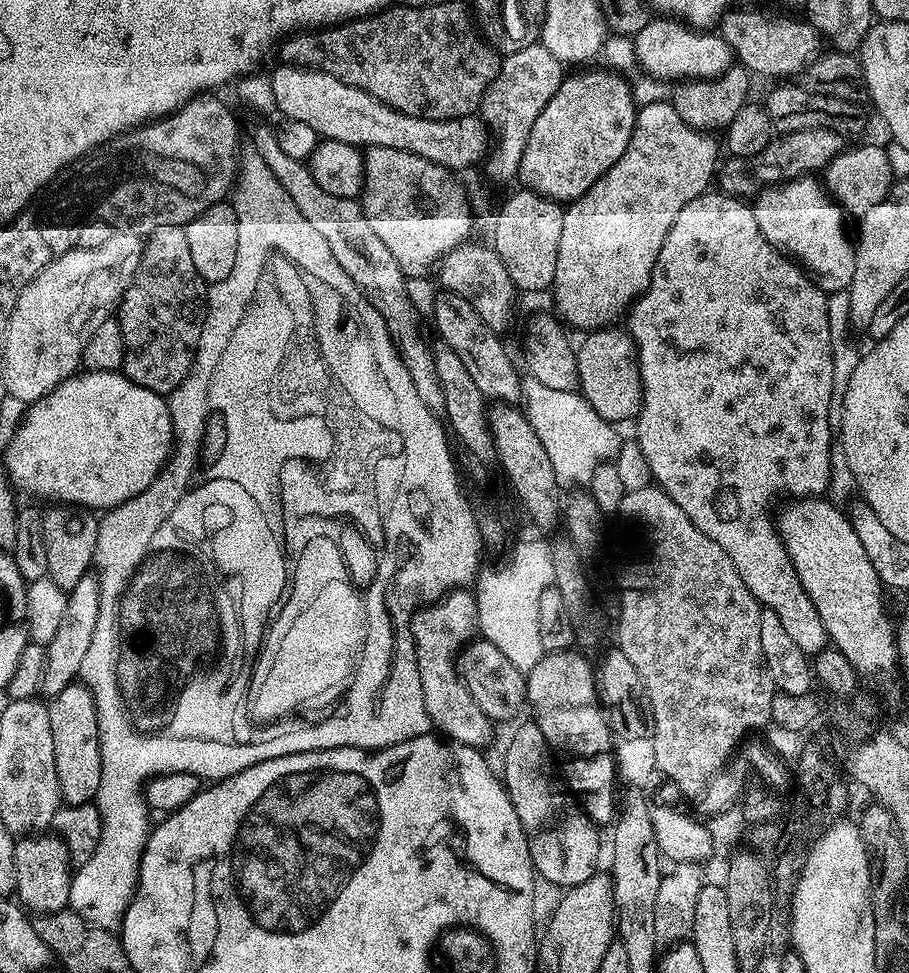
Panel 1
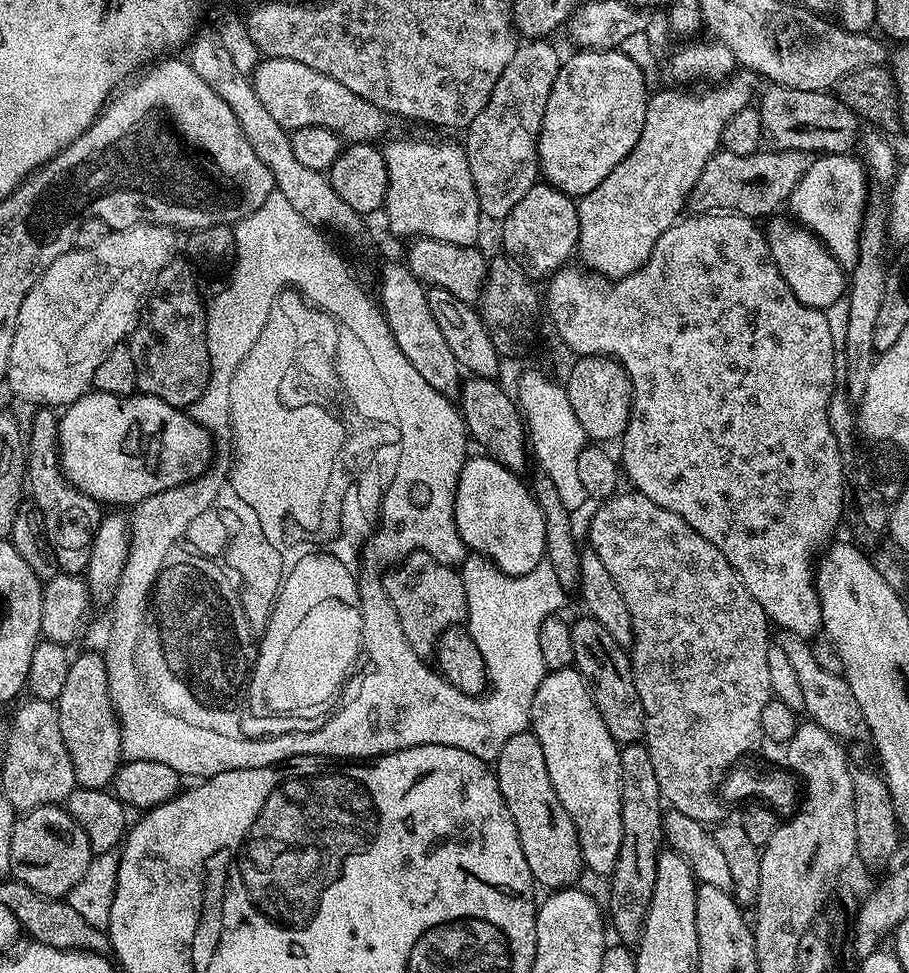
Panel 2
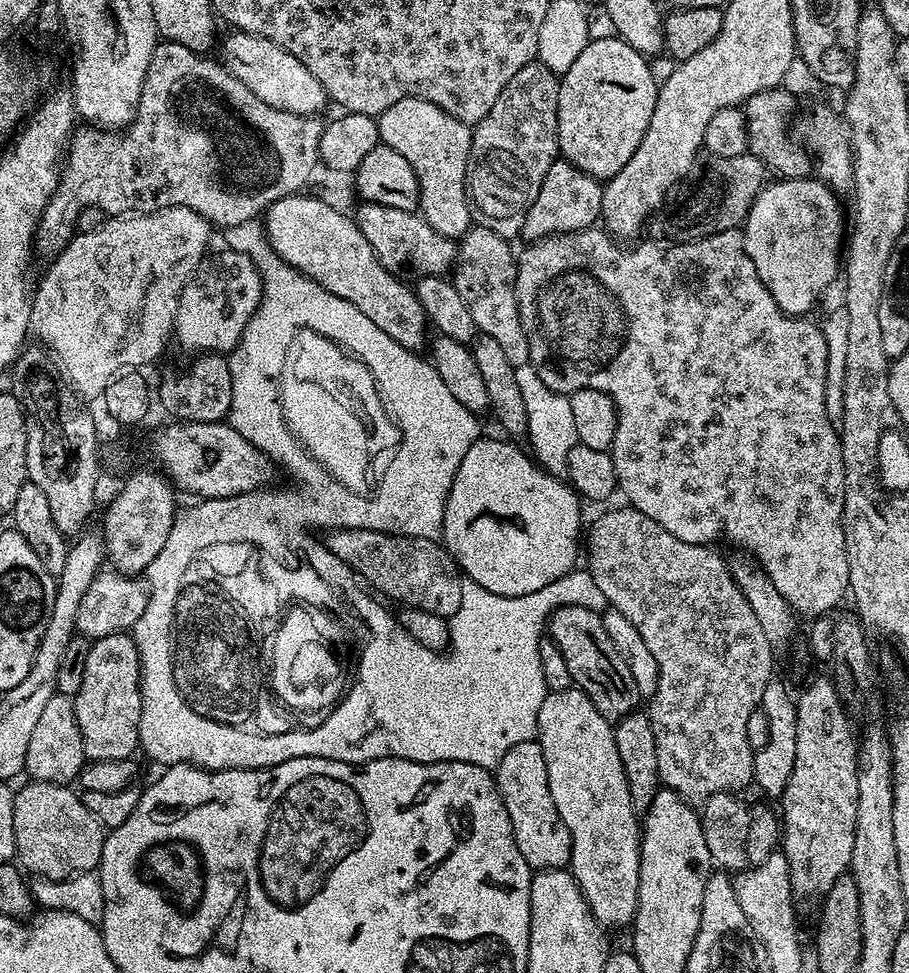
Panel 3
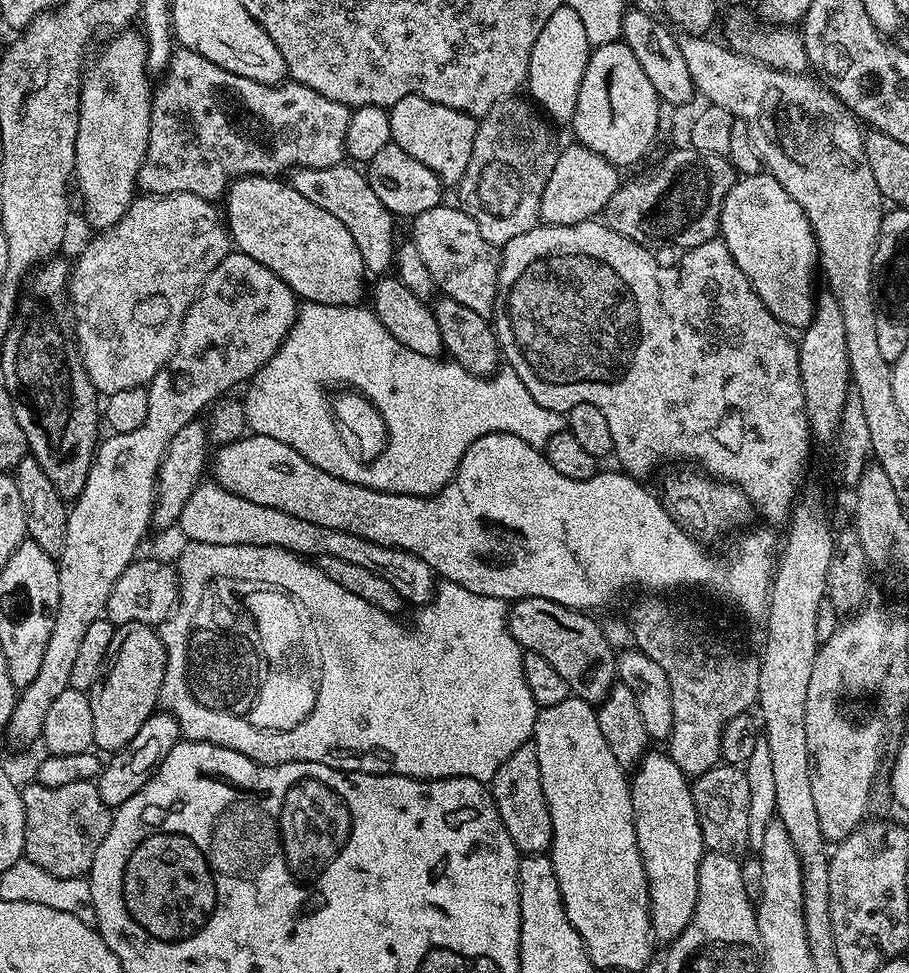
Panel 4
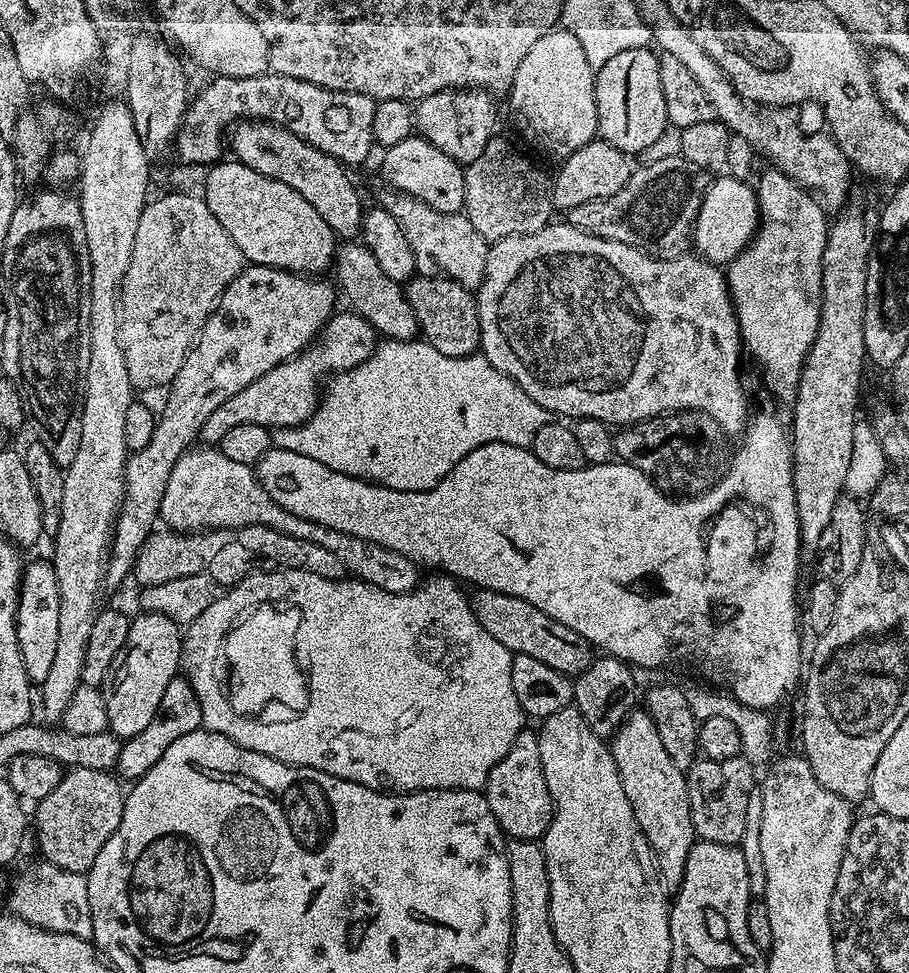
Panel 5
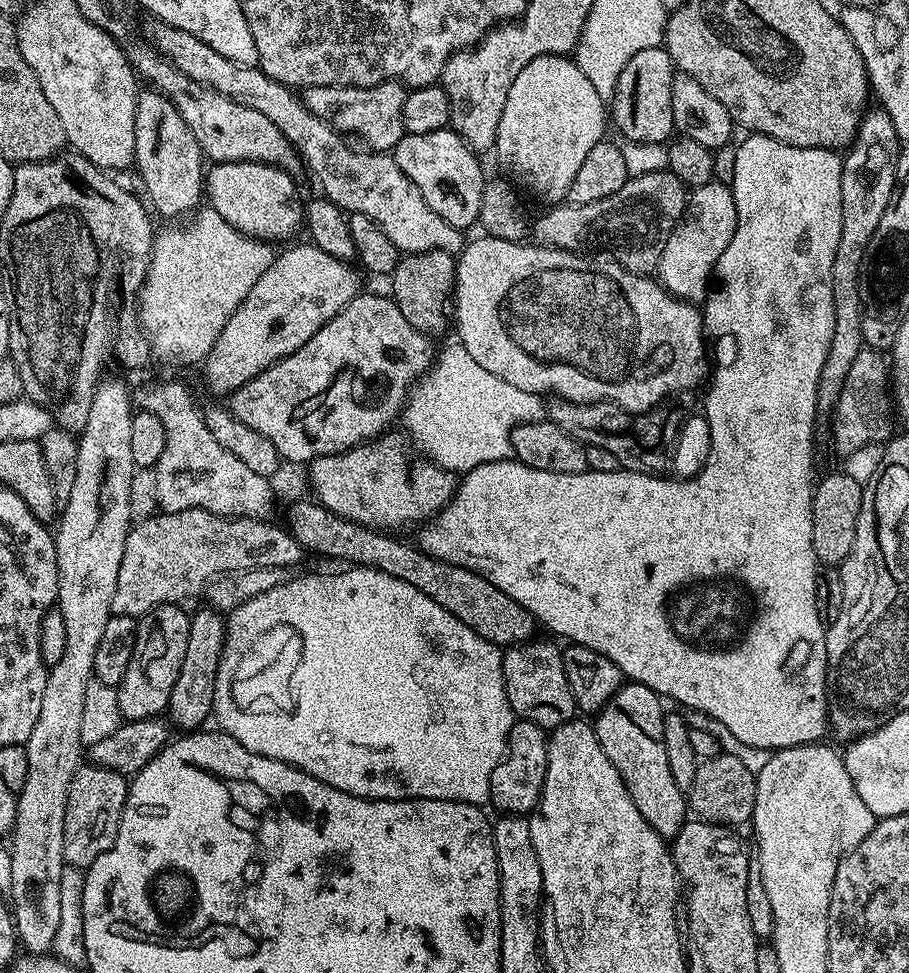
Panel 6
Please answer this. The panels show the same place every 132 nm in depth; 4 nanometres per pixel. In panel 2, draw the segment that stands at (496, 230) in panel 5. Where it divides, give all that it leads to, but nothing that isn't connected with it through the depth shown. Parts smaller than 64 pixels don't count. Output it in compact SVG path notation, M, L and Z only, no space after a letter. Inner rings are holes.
M547 39L528 40L516 49L514 58L510 58L510 66L502 70L502 78L498 78L498 86L494 86L494 94L490 94L490 102L466 126L468 137L462 140L464 153L470 166L470 174L474 178L474 190L478 194L480 211L496 222L502 222L522 202L526 190L538 183L541 175L540 155L538 154L538 138L542 126L542 114L546 114L546 102L550 99L550 90L554 90L554 78L558 78L558 70L562 56L556 53L556 48Z

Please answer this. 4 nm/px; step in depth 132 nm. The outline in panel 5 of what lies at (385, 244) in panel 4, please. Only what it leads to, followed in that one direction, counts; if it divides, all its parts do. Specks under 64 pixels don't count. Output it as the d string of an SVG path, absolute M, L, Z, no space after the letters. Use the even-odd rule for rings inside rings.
M266 120L239 121L230 132L230 152L250 170L258 170L258 174L266 174L266 178L271 180L286 182L290 190L298 190L298 194L302 194L302 198L322 214L326 226L330 226L337 237L359 237L362 203L339 160L310 146L288 128Z

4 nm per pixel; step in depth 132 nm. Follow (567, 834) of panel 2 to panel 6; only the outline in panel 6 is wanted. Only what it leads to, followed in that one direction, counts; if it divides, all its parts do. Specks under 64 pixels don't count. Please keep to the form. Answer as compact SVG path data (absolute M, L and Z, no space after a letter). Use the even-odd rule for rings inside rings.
M517 719L510 726L508 750L504 757L494 766L494 774L490 774L491 807L501 808L504 814L531 814L540 803L540 795L544 792L544 779L548 765L549 733L534 722Z

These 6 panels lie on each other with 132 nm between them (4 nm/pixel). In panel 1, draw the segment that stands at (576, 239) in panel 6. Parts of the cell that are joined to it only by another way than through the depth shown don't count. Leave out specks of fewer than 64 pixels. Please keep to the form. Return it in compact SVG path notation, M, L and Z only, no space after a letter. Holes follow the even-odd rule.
M811 128L773 135L772 140L756 156L728 158L718 172L718 184L729 196L752 198L769 186L779 186L801 176L819 173L846 148L845 137L834 130ZM817 171L817 172L816 172Z

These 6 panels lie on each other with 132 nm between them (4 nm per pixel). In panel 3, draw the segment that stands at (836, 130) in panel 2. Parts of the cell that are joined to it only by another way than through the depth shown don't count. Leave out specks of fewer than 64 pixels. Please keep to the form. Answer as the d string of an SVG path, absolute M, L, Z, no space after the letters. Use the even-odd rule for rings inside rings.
M784 86L767 88L744 101L742 107L746 118L748 152L759 158L777 177L785 180L803 180L813 175L814 160L808 149L797 143L790 131L798 107L796 108L795 98L786 89Z

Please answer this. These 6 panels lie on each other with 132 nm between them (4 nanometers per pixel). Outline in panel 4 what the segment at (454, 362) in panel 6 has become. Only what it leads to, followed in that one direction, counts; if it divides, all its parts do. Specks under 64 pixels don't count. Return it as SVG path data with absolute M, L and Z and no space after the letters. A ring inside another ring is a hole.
M301 303L284 345L274 358L270 358L270 362L266 362L266 366L257 370L247 388L248 397L243 397L242 403L248 428L255 435L289 441L292 448L306 458L306 462L314 462L314 466L326 470L326 474L334 474L334 478L407 496L434 496L442 491L450 478L454 478L462 462L462 454L466 454L469 446L486 434L514 434L522 438L522 442L543 449L550 437L566 428L565 413L538 406L538 402L534 402L534 394L522 386L522 378L518 378L512 368L504 366L490 376L475 376L462 370L462 366L451 359L423 356L414 350L406 350L406 346L402 346L386 326L382 326L368 306L339 308L329 304ZM324 384L351 386L379 410L388 428L389 445L388 451L382 454L383 459L377 458L375 465L363 462L357 453L345 446L338 420L328 409L328 392Z

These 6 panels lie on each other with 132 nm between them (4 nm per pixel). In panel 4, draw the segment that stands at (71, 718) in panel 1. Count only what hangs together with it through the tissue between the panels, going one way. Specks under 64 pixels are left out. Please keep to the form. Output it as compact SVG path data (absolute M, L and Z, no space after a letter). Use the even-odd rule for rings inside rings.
M126 622L119 625L111 655L106 671L88 692L91 717L94 718L94 745L104 754L117 752L126 746L126 742L142 730L142 722L157 711L162 674L166 672L166 652L159 631L151 624Z

